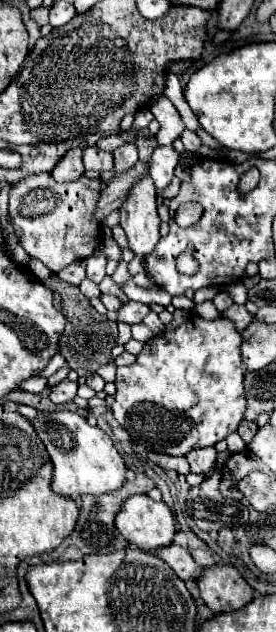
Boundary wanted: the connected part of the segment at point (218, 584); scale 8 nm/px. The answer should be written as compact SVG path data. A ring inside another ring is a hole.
M215 565L203 569L197 579L199 595L213 613L229 613L253 601L253 587L233 565Z

